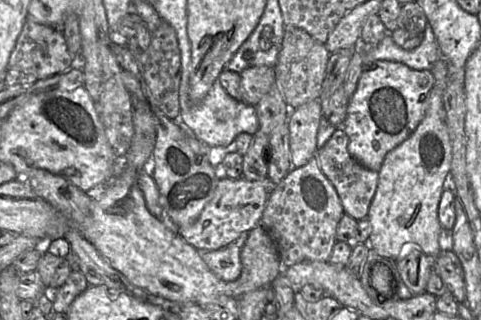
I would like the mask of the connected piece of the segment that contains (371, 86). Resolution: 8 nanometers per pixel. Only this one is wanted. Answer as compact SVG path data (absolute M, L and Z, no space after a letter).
M380 59L365 66L357 87L349 98L347 115L342 126L349 139L350 155L365 168L378 172L386 154L405 141L424 118L433 84L431 70L414 70L398 61Z

